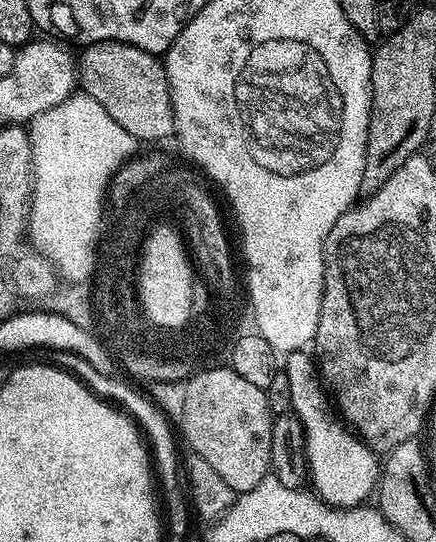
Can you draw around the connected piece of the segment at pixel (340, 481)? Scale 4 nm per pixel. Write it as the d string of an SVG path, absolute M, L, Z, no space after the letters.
M302 349L291 350L287 355L290 356L286 359L286 387L290 390L293 414L304 436L304 463L310 466L310 479L314 482L313 494L322 502L340 508L365 504L369 495L371 498L378 481L379 456L357 434L347 430L332 410L318 374L317 362Z

